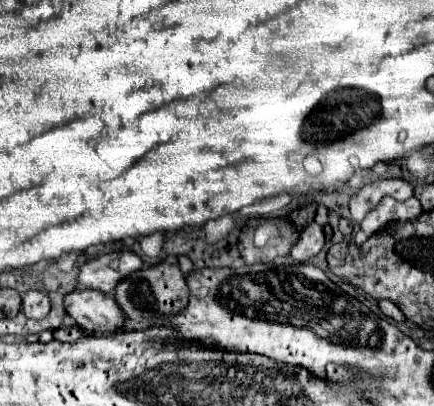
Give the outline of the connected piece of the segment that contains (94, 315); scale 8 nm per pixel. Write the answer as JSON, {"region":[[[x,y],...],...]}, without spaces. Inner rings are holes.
{"region":[[[72,290],[64,296],[66,314],[90,334],[116,332],[124,324],[124,312],[112,294],[98,290]]]}

